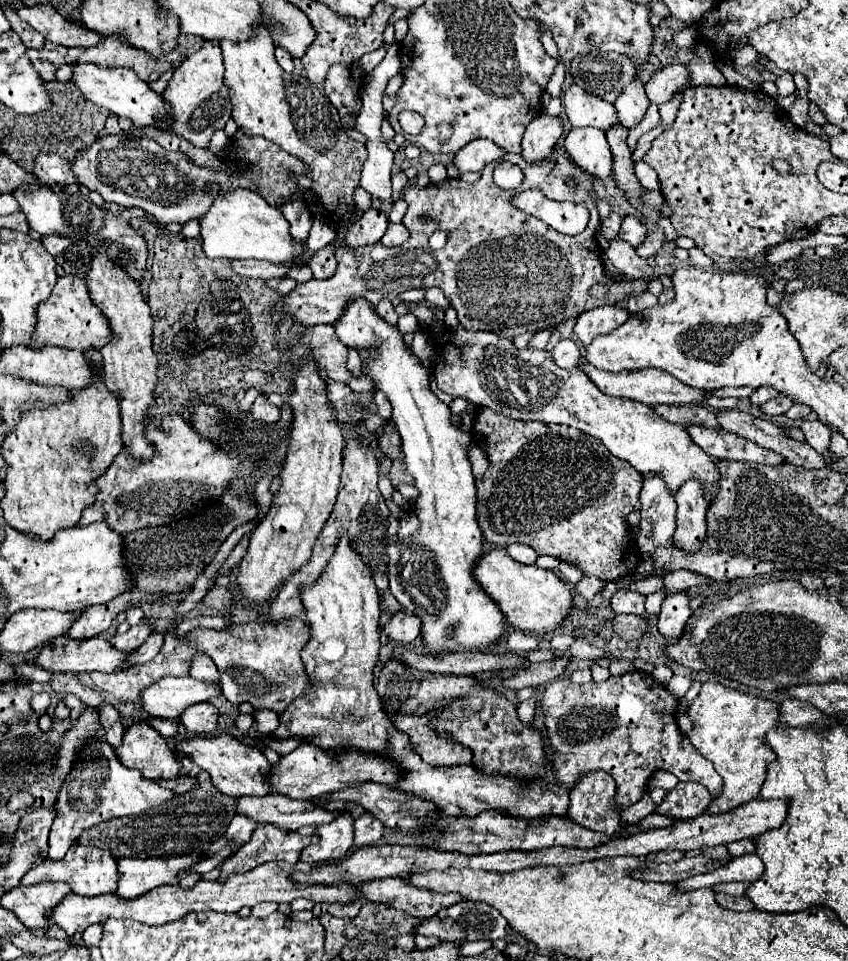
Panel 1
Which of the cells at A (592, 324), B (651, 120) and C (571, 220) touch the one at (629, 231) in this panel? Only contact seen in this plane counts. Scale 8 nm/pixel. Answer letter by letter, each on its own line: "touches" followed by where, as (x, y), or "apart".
A: apart
B: apart
C: apart

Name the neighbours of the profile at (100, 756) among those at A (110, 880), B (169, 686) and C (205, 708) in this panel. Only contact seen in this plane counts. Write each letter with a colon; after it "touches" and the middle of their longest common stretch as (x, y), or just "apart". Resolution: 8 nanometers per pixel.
A: touches (62, 856)
B: apart
C: apart

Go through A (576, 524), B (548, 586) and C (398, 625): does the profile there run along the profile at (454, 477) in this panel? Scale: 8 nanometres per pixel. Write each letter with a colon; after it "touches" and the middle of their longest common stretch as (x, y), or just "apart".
A: touches (475, 511)
B: touches (484, 590)
C: touches (419, 618)

